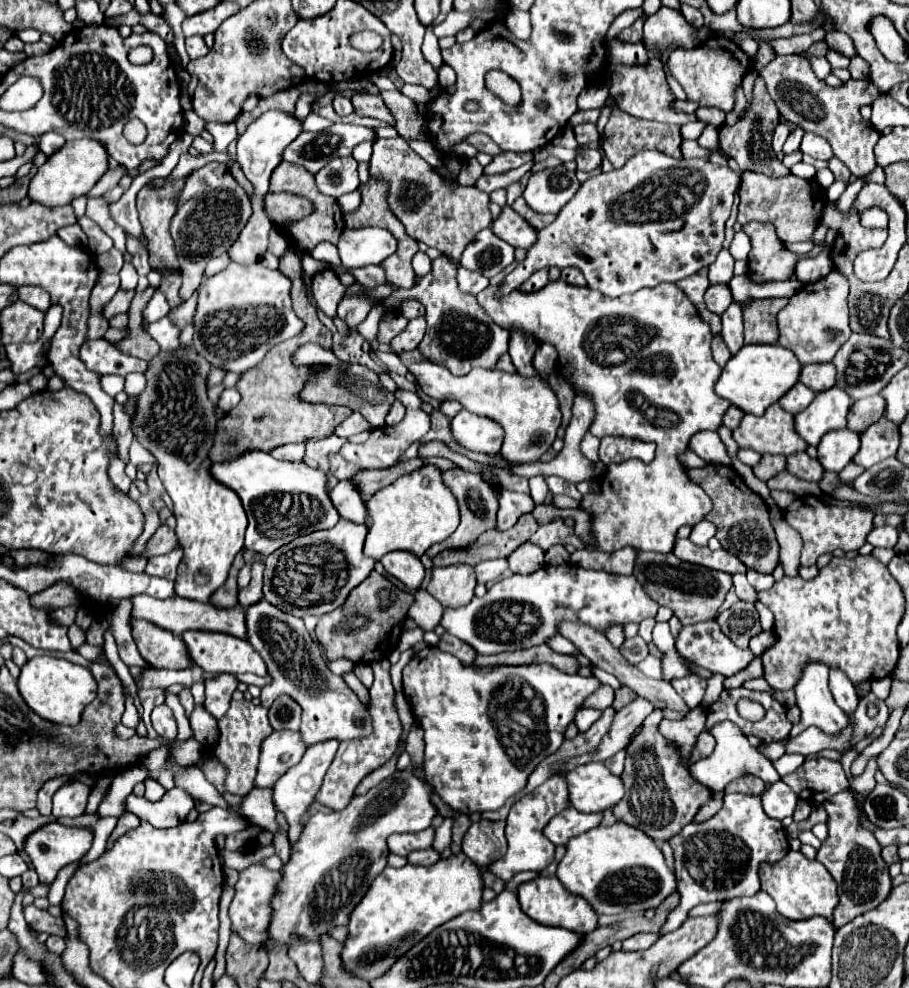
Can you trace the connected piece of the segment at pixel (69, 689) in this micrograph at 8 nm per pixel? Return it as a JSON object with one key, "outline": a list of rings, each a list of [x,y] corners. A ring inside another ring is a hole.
{"outline":[[[35,656],[27,660],[21,668],[17,686],[23,700],[31,706],[31,710],[35,710],[35,714],[59,726],[75,726],[81,720],[83,708],[97,696],[97,680],[87,668],[49,656]]]}

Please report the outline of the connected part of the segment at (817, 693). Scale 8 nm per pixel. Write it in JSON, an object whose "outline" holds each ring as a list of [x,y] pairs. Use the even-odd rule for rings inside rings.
{"outline":[[[813,662],[805,666],[801,680],[795,686],[797,706],[801,710],[801,722],[791,728],[791,736],[799,736],[809,726],[817,726],[827,736],[835,736],[849,726],[849,718],[835,700],[827,684],[829,670],[825,664]]]}

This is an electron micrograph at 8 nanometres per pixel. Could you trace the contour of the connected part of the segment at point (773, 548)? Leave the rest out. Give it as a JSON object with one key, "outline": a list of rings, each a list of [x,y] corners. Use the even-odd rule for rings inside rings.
{"outline":[[[709,464],[701,470],[689,470],[689,478],[713,498],[713,510],[711,514],[707,514],[707,520],[717,526],[715,536],[721,546],[727,552],[735,554],[747,568],[753,568],[757,572],[773,572],[779,560],[779,544],[769,522],[769,508],[763,498],[747,488],[743,478],[731,466]]]}

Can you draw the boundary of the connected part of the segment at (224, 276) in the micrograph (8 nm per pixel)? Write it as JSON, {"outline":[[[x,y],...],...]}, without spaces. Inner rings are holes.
{"outline":[[[231,262],[225,270],[205,276],[205,284],[197,290],[193,326],[193,346],[199,356],[225,372],[245,374],[259,366],[273,346],[295,338],[303,330],[303,320],[291,308],[291,278],[265,268],[261,262],[251,266]]]}

